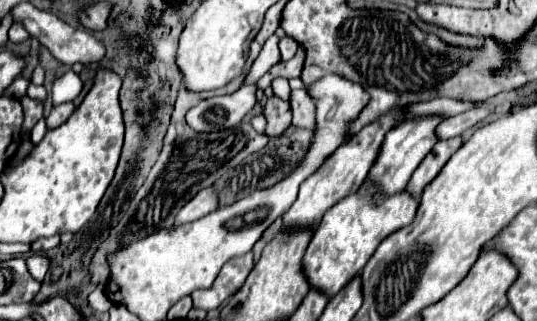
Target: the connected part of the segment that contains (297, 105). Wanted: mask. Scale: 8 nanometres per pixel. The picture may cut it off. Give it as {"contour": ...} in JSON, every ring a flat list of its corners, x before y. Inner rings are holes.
{"contour":[[306,89,292,91,290,95,290,105,292,105,292,125,304,127,304,129,314,129,314,99,310,99]]}

